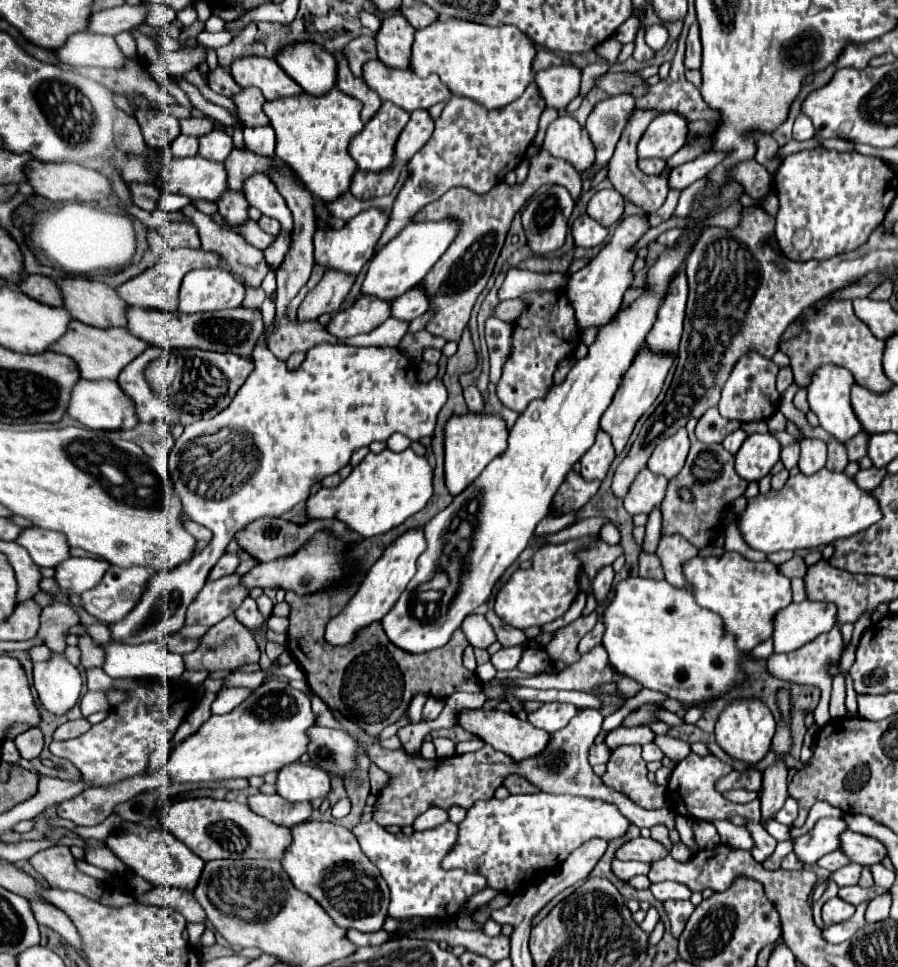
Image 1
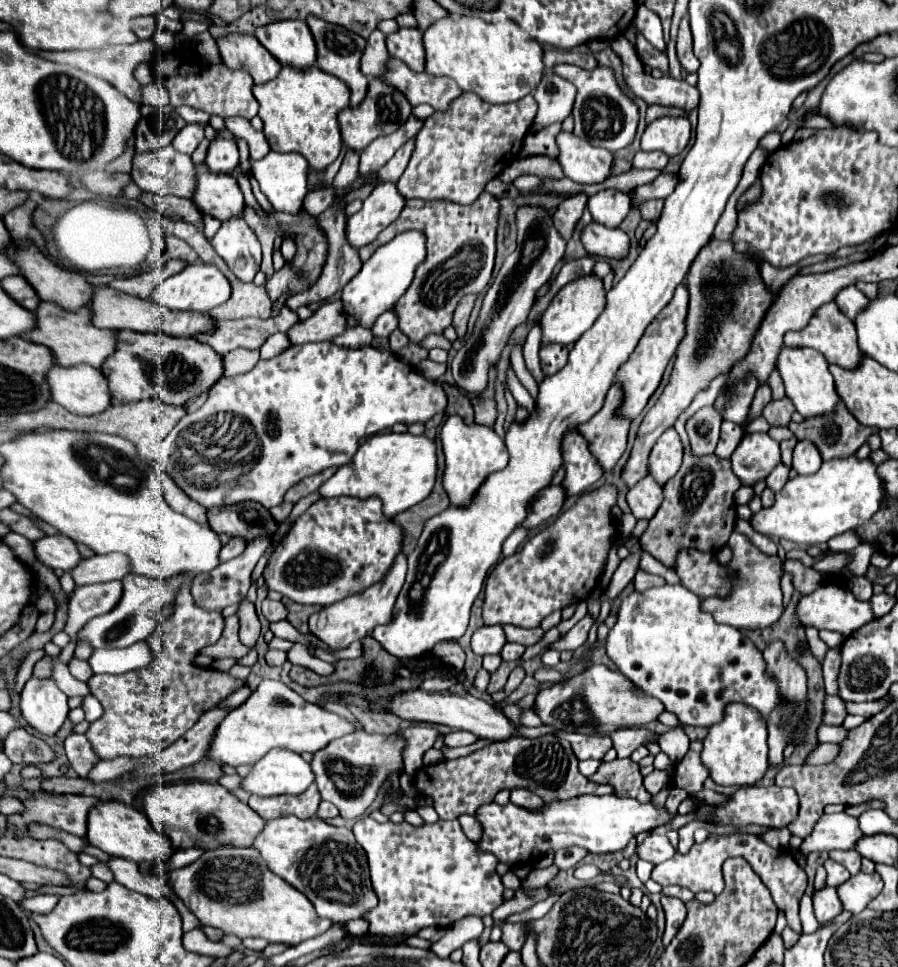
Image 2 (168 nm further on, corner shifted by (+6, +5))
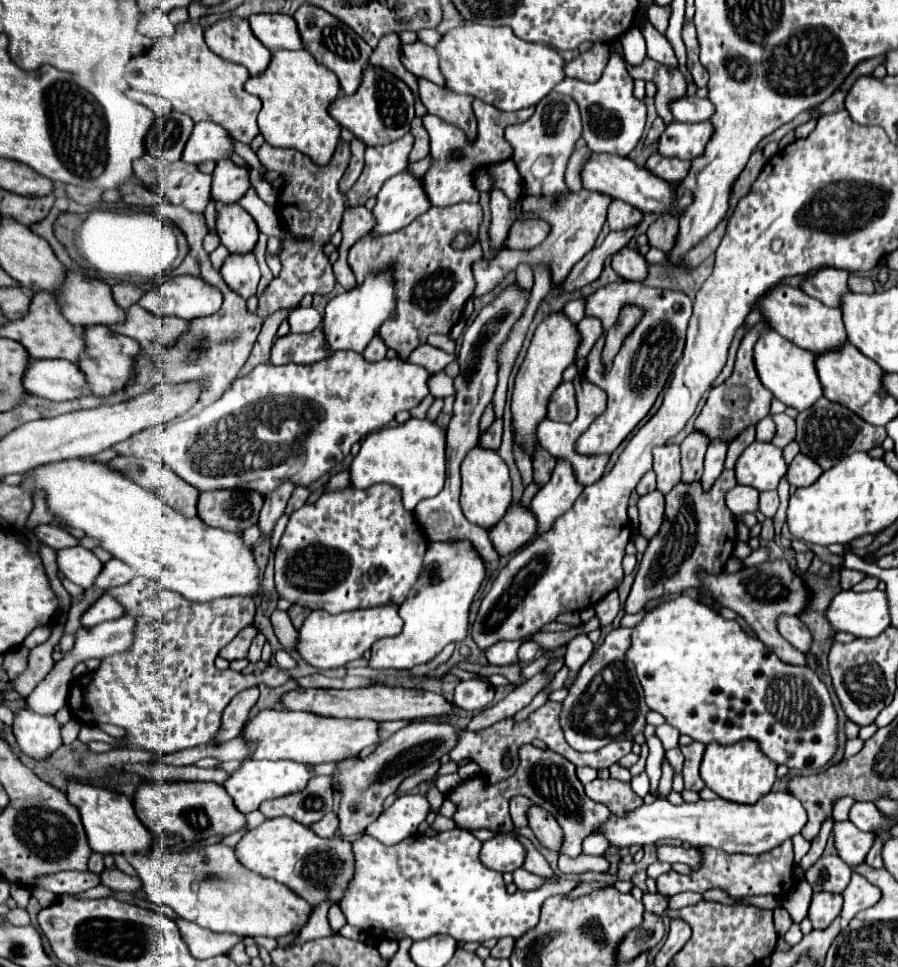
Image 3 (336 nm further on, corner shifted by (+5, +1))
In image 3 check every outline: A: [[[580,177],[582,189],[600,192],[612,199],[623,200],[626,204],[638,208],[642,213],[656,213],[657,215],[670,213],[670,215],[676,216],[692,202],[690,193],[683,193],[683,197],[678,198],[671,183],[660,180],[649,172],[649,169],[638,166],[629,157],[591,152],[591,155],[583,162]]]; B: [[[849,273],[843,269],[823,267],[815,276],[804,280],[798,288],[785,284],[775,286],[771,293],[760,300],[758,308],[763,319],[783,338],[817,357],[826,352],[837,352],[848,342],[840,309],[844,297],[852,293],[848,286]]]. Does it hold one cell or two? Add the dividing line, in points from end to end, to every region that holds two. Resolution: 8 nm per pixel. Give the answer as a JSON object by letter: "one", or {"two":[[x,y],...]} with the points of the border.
{"A":"one","B":{"two":[[799,287],[826,305],[839,309]]}}

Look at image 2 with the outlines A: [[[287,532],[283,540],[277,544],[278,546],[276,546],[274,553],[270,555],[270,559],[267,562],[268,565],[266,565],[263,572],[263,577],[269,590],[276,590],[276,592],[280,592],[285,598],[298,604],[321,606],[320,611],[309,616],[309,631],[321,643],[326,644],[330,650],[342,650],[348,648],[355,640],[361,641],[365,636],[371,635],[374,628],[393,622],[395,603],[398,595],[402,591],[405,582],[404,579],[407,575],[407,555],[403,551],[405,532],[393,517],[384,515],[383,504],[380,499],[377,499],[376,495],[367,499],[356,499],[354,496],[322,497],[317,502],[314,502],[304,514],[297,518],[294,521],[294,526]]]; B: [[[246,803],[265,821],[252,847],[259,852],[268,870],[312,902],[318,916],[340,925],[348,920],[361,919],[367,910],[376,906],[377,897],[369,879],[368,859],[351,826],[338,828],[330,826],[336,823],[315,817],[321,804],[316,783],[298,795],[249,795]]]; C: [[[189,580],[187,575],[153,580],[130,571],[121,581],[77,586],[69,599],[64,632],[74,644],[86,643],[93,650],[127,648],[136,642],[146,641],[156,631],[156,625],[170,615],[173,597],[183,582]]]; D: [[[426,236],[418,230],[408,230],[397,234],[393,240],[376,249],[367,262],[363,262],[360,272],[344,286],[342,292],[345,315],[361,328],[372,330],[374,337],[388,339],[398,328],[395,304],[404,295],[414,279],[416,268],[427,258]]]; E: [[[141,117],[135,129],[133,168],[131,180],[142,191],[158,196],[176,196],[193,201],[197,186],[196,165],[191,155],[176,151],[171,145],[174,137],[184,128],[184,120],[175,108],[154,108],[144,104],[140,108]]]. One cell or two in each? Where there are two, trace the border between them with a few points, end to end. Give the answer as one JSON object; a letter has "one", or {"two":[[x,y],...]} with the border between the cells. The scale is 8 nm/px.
{"A":{"two":[[403,553],[393,561],[387,574],[376,583],[321,607]]},"B":{"two":[[314,817],[302,818],[289,814],[279,815],[265,821]]},"C":{"two":[[121,581],[122,593],[115,606],[103,614],[91,617],[76,632],[73,638]]},"D":{"two":[[393,308],[384,311],[372,324],[371,329]]},"E":{"two":[[170,145],[168,144],[155,151],[135,154]]}}

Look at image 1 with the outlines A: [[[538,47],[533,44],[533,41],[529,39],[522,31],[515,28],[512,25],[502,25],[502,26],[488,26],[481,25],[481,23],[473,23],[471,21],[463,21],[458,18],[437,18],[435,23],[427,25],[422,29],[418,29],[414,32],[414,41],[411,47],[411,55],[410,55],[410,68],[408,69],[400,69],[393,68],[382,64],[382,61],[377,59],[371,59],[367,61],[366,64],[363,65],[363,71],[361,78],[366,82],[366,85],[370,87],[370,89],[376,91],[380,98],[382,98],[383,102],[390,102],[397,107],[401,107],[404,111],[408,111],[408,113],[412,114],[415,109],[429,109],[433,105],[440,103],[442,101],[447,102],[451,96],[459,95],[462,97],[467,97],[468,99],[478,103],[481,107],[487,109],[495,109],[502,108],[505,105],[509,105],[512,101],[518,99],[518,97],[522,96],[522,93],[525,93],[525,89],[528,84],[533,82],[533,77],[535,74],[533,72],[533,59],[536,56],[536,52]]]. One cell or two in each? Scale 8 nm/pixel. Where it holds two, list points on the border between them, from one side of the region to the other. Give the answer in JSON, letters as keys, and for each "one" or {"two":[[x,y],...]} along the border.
{"A":{"two":[[410,68],[423,77],[434,73],[451,95]]}}

